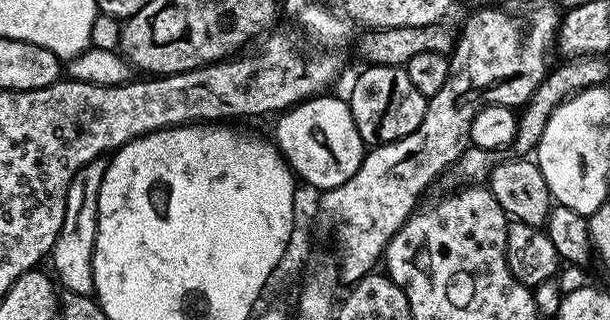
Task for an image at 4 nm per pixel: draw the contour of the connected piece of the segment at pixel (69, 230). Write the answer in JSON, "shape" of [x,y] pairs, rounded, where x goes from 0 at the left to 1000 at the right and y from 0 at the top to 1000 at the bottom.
{"shape":[[[167,491],[151,497],[123,553],[110,603],[110,641],[103,678],[103,716],[97,716],[97,741],[84,788],[87,834],[93,844],[92,869],[100,869],[98,894],[116,916],[152,922],[152,781],[159,738],[159,631],[162,628],[162,578],[169,578],[169,553],[179,525],[179,497]]]}

